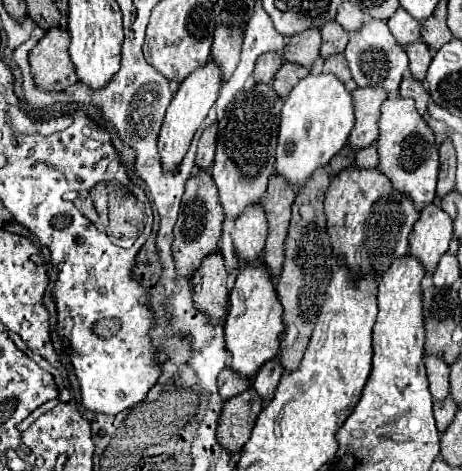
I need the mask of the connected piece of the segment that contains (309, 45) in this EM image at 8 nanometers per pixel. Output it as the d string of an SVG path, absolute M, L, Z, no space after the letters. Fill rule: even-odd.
M317 28L303 30L289 40L283 58L289 62L297 62L301 66L313 66L313 62L319 58L319 48L321 48L319 30Z

